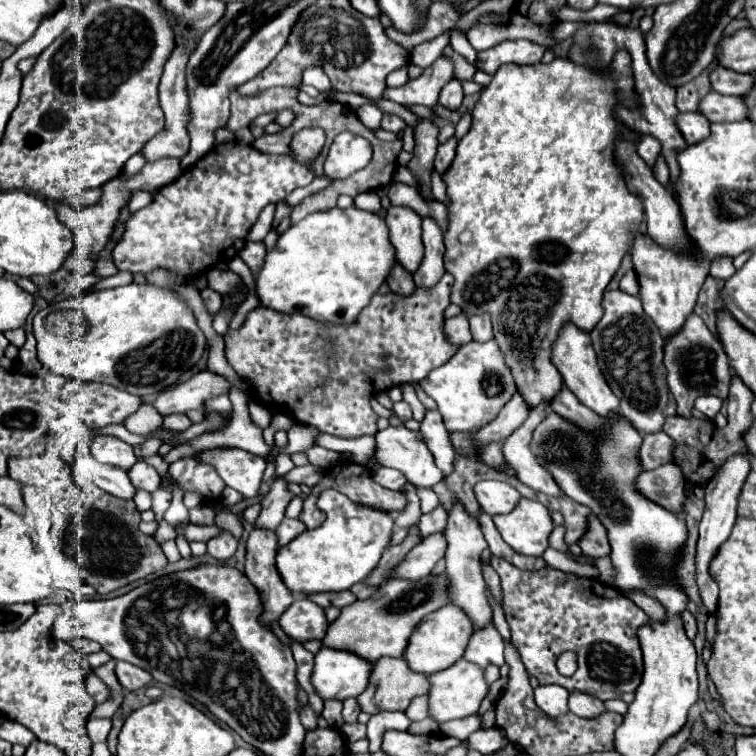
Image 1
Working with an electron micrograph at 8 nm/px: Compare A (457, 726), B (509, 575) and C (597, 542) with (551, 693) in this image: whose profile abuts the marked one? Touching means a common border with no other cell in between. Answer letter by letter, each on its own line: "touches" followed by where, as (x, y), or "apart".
A: apart
B: touches (556, 683)
C: apart

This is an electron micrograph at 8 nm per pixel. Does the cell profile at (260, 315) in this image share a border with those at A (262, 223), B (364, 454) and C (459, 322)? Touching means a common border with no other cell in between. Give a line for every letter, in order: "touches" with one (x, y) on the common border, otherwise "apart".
A: apart
B: touches (347, 438)
C: touches (447, 337)

